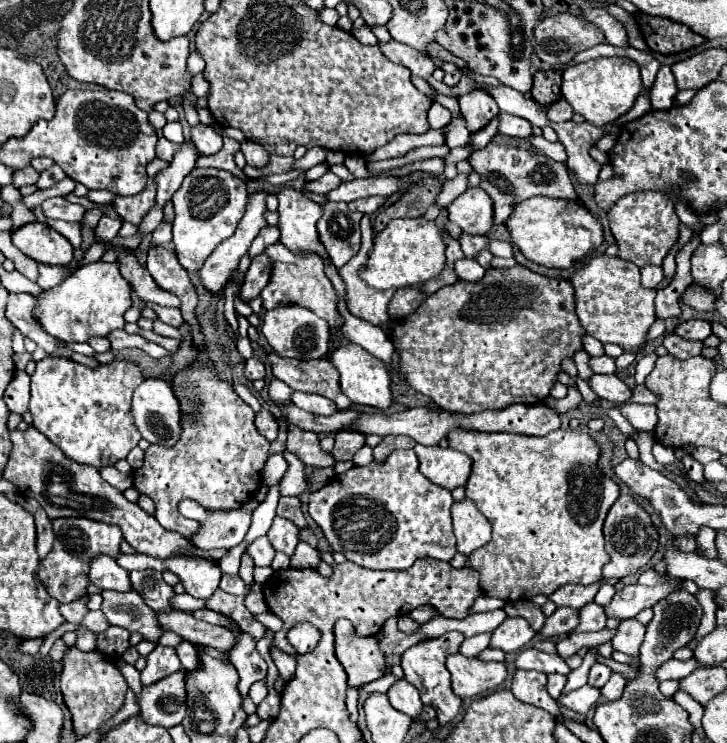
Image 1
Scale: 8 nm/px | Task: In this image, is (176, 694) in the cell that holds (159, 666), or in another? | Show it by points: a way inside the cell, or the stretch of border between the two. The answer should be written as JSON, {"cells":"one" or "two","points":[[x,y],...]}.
{"cells":"two","points":[[143,687],[153,685],[156,681],[160,681],[160,679],[164,679],[164,677],[183,668]]}

